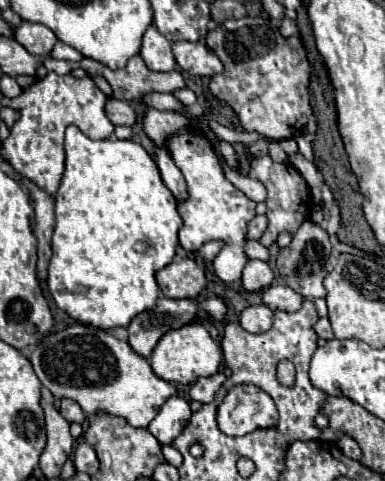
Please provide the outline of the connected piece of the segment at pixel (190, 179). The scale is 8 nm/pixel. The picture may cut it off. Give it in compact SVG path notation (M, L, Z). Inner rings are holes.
M188 127L176 131L166 139L166 149L172 161L176 163L176 167L182 171L188 187L188 197L182 203L178 203L178 213L184 219L184 225L178 233L180 245L184 247L184 251L196 253L200 245L208 241L222 241L224 245L214 259L214 271L226 283L238 281L242 277L244 265L250 261L248 255L244 253L244 243L246 243L248 223L256 215L256 203L250 201L240 189L236 189L226 179L214 147L210 145L210 141L200 129Z

